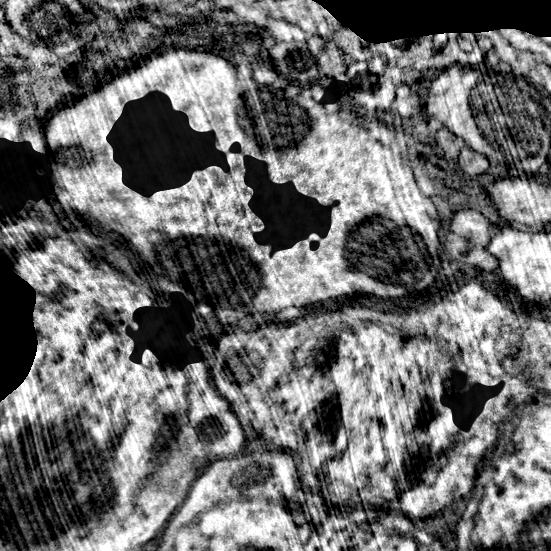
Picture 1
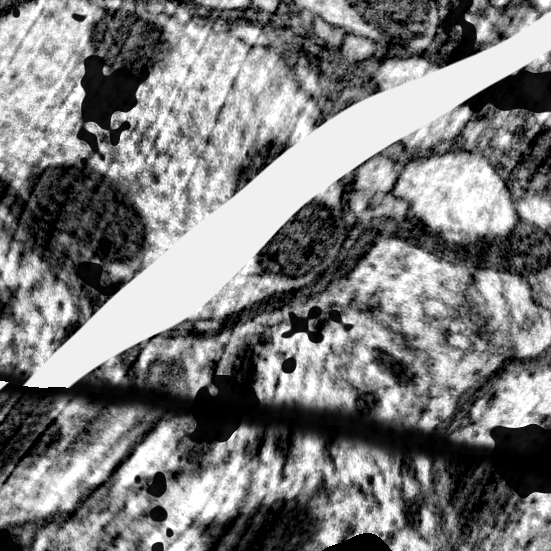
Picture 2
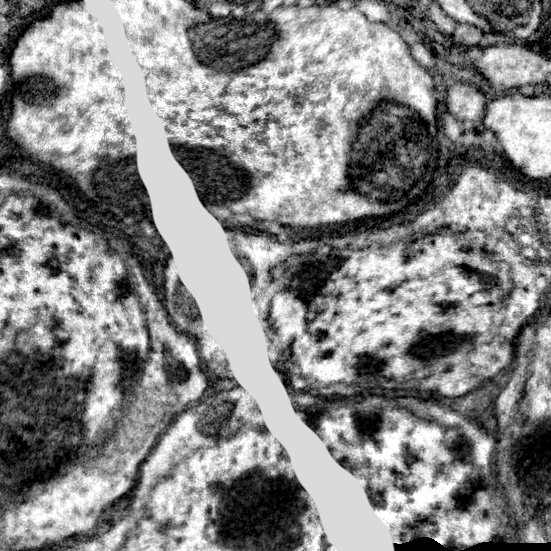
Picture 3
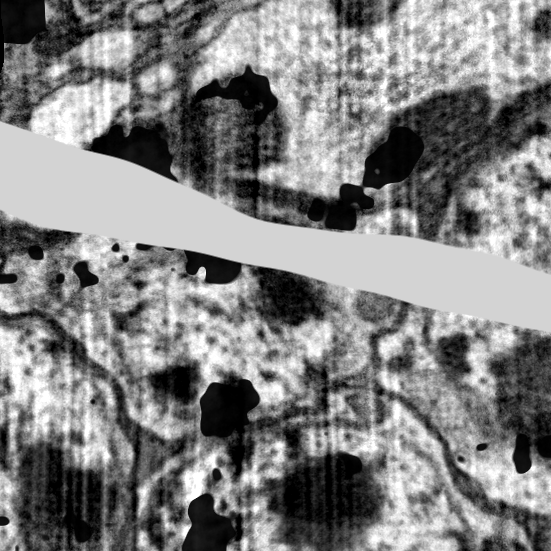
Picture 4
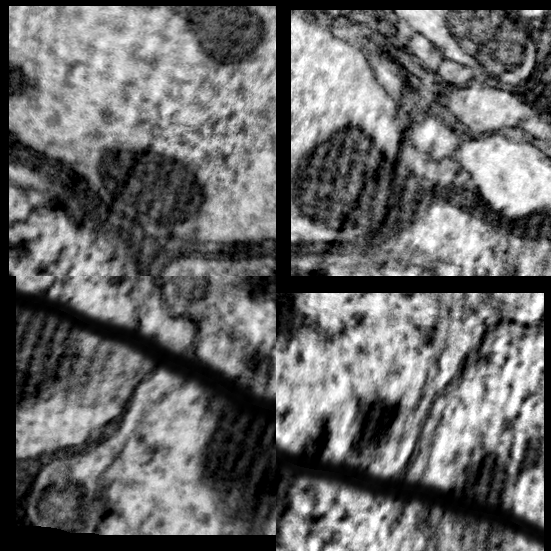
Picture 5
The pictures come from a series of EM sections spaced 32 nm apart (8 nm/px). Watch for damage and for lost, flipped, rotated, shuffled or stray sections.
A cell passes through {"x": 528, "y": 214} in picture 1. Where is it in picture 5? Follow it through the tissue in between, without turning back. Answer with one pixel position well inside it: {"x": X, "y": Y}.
{"x": 485, "y": 109}

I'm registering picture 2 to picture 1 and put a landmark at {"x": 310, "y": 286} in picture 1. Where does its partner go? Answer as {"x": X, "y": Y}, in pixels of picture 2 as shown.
{"x": 227, "y": 298}

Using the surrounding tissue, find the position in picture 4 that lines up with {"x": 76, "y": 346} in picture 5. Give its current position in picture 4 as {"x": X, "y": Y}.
{"x": 497, "y": 391}

